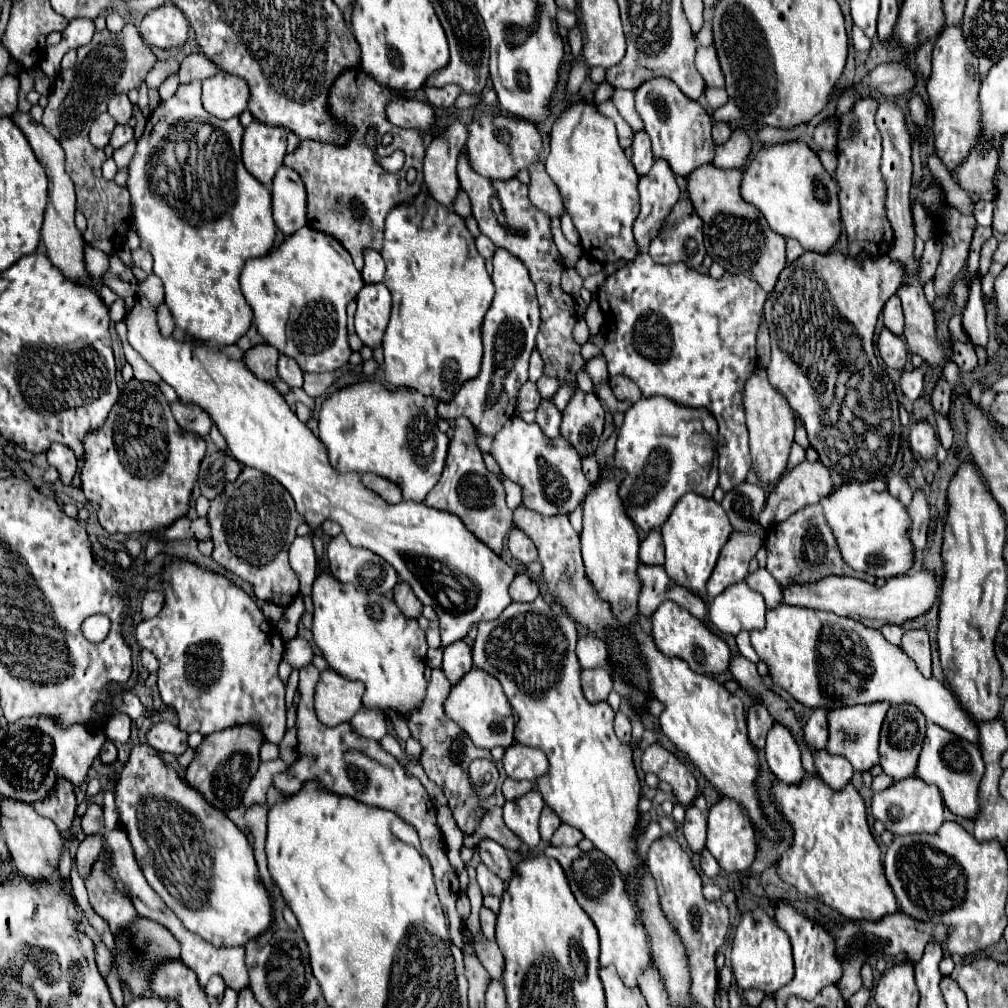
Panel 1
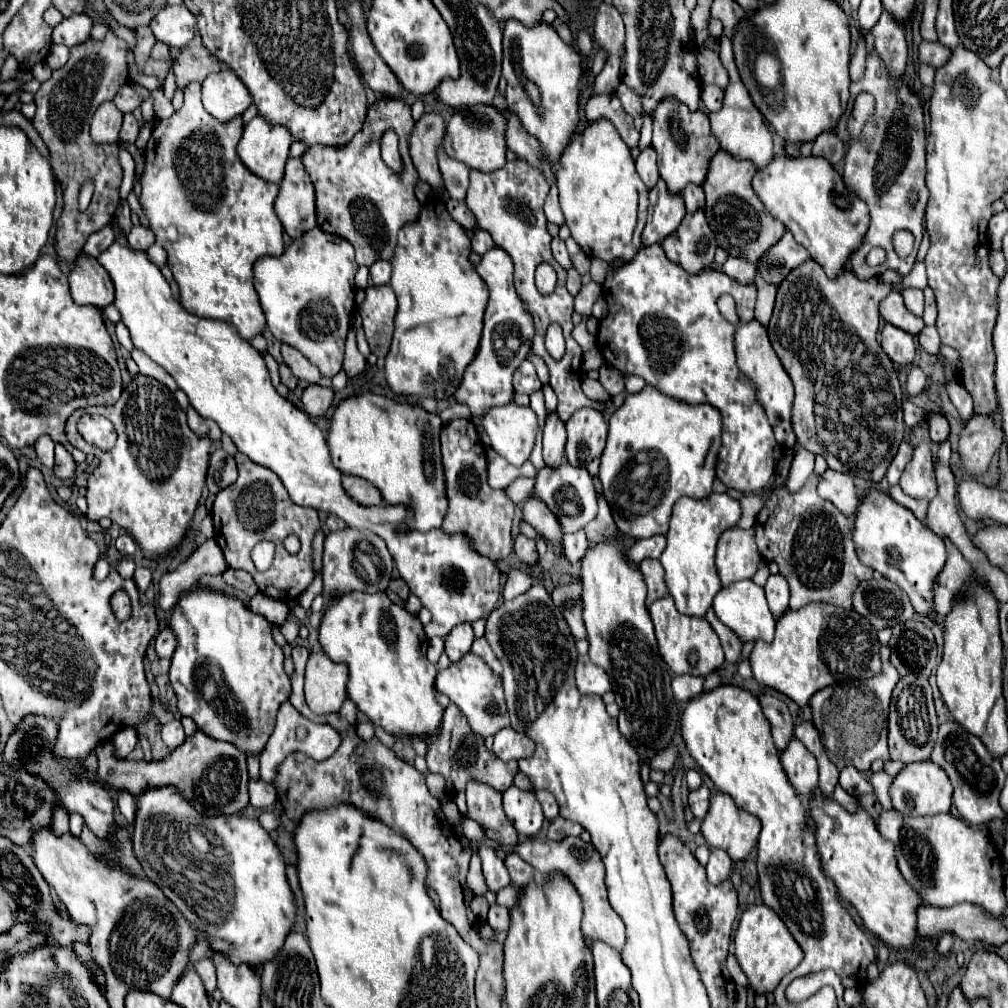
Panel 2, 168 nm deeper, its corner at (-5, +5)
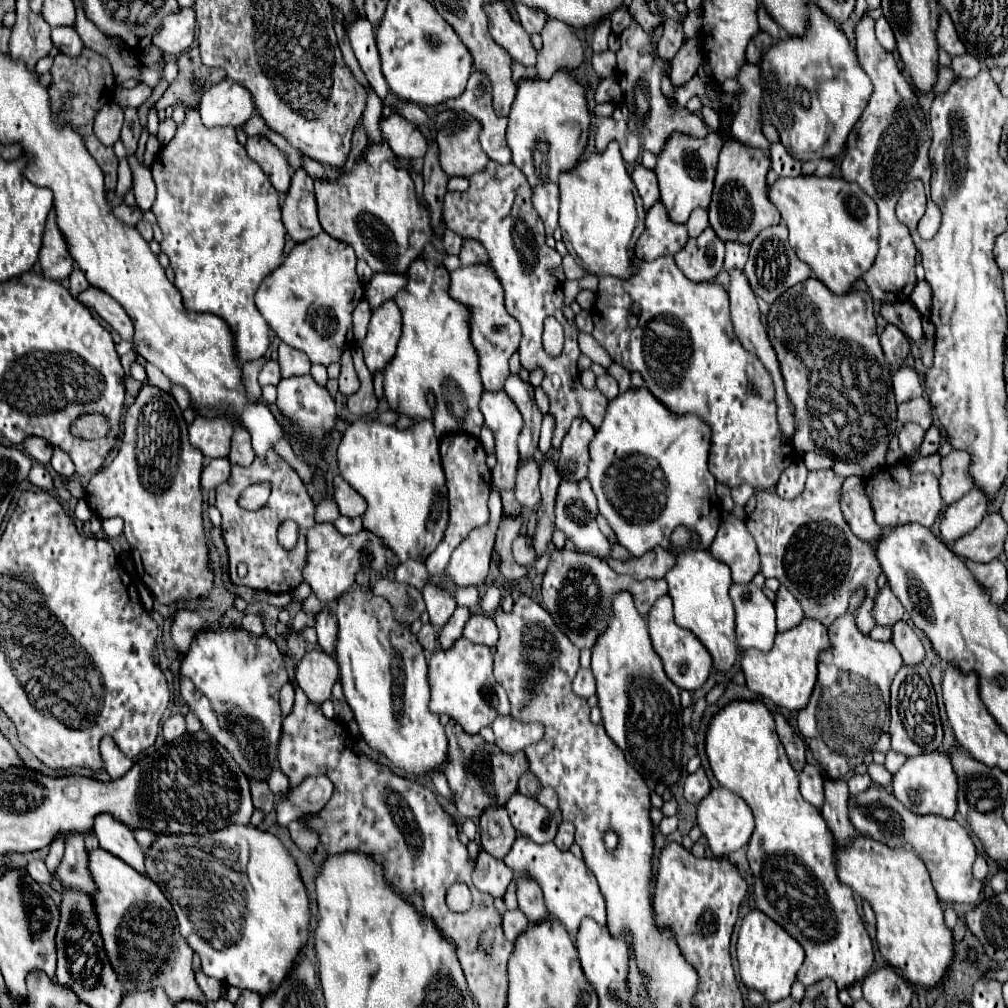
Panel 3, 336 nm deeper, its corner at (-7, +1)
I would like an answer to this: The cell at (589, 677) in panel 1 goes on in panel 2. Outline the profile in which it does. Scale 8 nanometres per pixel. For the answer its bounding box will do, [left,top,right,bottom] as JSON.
[576,657,612,695]

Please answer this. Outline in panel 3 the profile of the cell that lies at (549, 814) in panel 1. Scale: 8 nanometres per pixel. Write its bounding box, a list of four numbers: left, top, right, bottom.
[536,787,558,813]

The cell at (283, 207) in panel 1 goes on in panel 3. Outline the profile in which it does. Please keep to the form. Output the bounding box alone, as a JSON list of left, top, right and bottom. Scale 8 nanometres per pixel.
[282,169,322,243]

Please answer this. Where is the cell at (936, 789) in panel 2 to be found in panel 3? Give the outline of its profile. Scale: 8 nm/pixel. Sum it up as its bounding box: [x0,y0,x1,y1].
[894,751,958,819]

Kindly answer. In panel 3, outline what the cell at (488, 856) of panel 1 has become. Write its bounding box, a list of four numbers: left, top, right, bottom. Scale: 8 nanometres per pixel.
[516,875,548,923]

